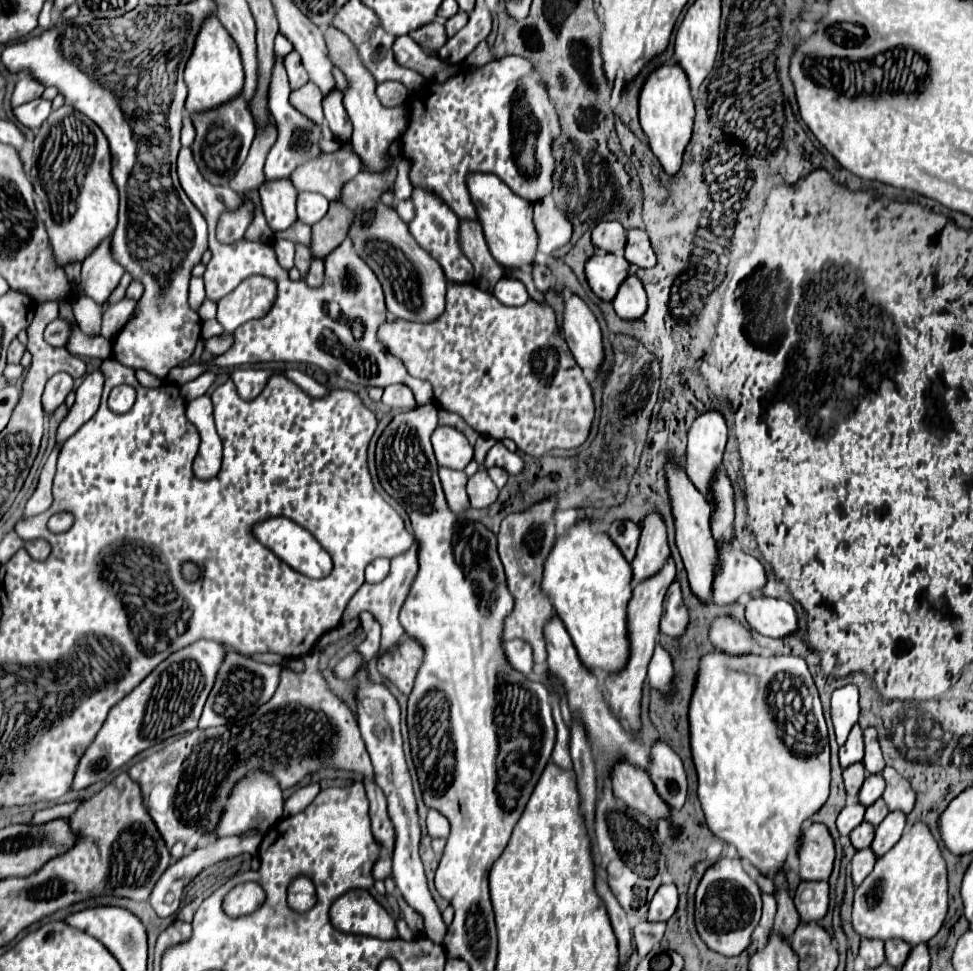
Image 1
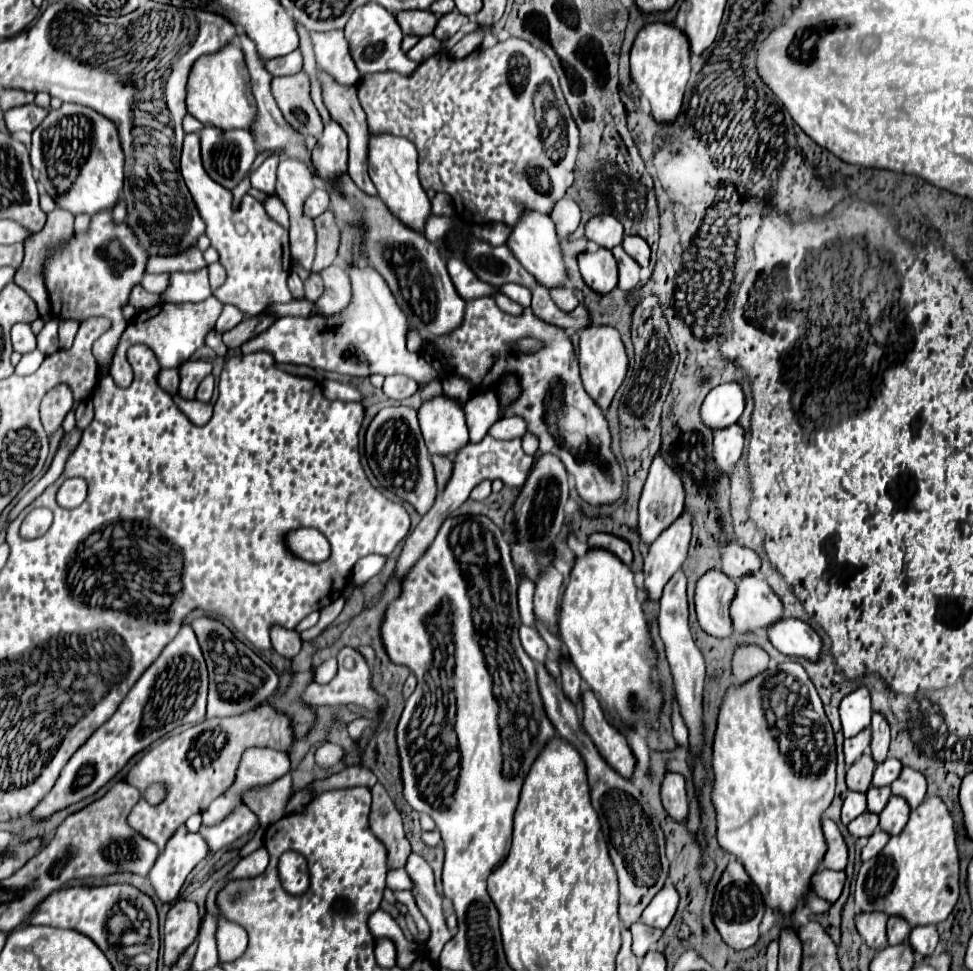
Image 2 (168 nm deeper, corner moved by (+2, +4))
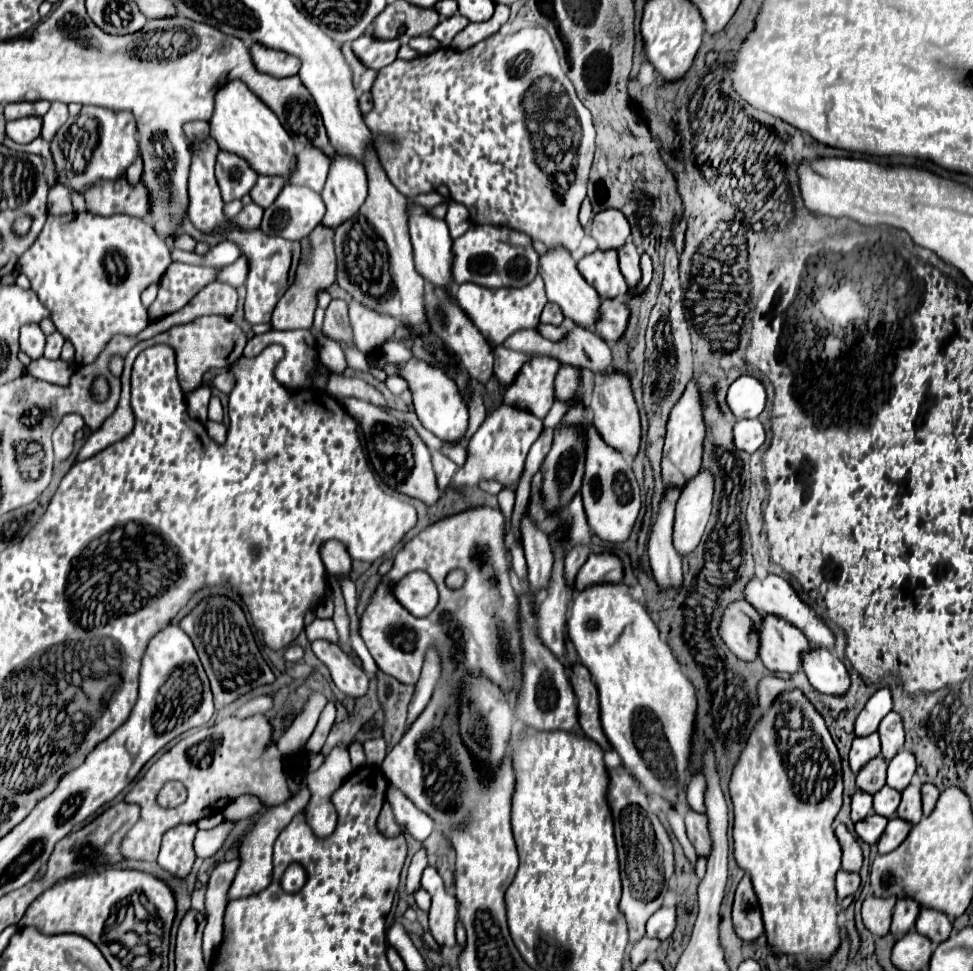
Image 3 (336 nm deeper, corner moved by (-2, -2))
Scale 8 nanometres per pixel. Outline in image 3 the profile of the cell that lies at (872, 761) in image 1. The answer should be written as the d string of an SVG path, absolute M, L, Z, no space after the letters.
M890 712L888 716L884 716L878 734L882 740L882 756L886 760L892 760L898 754L898 750L904 746L904 726L900 714Z

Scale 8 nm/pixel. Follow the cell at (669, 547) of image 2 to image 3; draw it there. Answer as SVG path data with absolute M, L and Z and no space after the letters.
M700 470L692 476L684 488L676 506L676 522L674 522L674 546L680 556L690 554L706 528L708 516L712 512L714 498L714 476L708 470Z

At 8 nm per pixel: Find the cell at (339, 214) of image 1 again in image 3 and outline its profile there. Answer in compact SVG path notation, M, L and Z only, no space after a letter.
M318 226L308 236L312 244L312 256L308 256L308 264L300 264L296 278L292 286L286 290L286 294L280 298L274 314L272 314L272 326L274 330L294 330L294 328L310 328L312 316L318 306L318 292L326 290L336 280L336 256L334 256L334 232L330 228Z

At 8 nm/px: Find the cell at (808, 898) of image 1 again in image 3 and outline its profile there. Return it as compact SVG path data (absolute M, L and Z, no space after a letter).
M840 870L836 874L836 890L838 890L838 898L844 900L846 896L852 896L860 886L860 874L858 872L844 872Z

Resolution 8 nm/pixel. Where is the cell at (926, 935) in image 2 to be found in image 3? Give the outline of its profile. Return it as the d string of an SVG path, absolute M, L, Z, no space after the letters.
M922 908L916 920L916 930L928 936L934 944L944 942L952 932L952 922L944 912L936 912L934 908Z

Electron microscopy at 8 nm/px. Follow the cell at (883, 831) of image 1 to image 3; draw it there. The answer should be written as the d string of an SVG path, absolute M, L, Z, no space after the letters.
M910 784L904 792L902 792L902 802L898 806L896 816L910 820L912 824L918 824L922 818L922 800L920 800L920 784Z

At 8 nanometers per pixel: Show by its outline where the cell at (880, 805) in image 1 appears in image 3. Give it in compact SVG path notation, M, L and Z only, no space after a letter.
M884 786L880 792L874 794L874 812L880 816L886 818L894 816L898 804L900 804L900 792L890 786Z

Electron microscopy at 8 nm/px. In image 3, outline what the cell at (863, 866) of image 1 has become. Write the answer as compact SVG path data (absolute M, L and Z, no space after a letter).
M898 816L890 818L890 822L888 822L888 826L886 826L884 834L882 834L882 838L878 840L878 852L880 854L888 854L888 852L896 850L906 840L906 836L912 830L912 826L914 824L902 820Z

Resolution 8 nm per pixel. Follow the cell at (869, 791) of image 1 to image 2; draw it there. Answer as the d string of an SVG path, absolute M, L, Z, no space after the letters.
M886 758L882 764L876 766L874 776L872 776L872 786L880 788L880 786L890 786L898 774L902 770L902 764L896 758Z

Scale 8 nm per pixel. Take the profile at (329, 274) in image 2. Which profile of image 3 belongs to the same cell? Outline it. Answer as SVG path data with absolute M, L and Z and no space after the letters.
M354 300L350 302L350 322L354 328L354 338L356 346L362 352L370 352L380 348L390 336L394 336L398 322L390 316L376 314L374 310L356 304Z

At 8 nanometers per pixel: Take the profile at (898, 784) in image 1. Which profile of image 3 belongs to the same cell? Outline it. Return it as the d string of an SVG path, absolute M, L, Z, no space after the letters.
M924 784L924 786L922 786L922 806L924 806L924 816L930 816L930 814L932 814L938 796L940 796L940 790L938 790L934 784Z

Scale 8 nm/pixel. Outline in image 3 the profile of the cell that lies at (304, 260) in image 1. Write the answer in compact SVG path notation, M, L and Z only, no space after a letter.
M332 300L324 318L324 336L334 342L356 346L352 340L352 326L348 324L348 304L344 300Z

